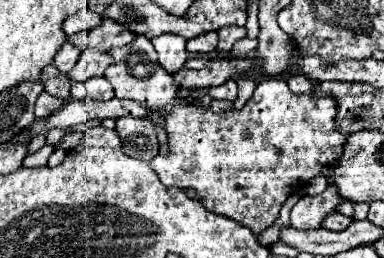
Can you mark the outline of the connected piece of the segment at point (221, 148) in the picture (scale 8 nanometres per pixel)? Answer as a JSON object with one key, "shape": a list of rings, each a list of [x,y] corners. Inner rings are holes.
{"shape":[[[137,36],[135,42],[113,48],[109,54],[115,58],[115,64],[107,68],[105,78],[111,82],[115,96],[125,100],[135,100],[141,106],[149,108],[151,112],[159,112],[165,118],[165,130],[167,130],[167,142],[169,153],[166,156],[157,155],[149,164],[157,170],[161,182],[165,186],[177,186],[177,188],[193,188],[197,192],[199,202],[225,218],[237,220],[239,224],[247,226],[255,236],[259,236],[265,228],[273,226],[273,222],[279,216],[279,210],[283,202],[303,188],[313,176],[317,176],[327,164],[335,162],[343,154],[345,136],[337,132],[335,116],[337,116],[337,100],[335,98],[317,98],[315,88],[307,94],[293,94],[285,80],[273,78],[263,80],[253,98],[241,108],[241,110],[229,110],[223,116],[211,112],[211,108],[191,104],[177,96],[179,86],[175,84],[173,76],[161,68],[157,62],[157,52],[153,50],[151,40],[145,36]]]}

